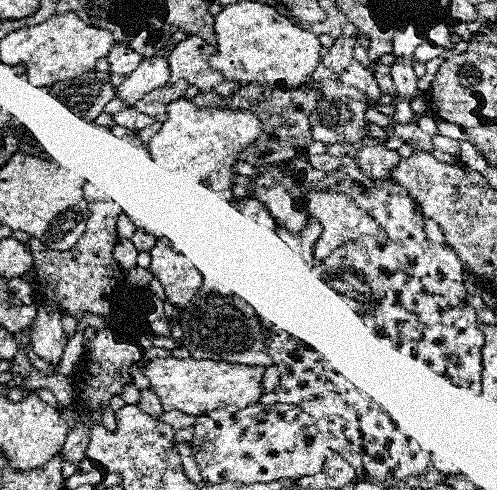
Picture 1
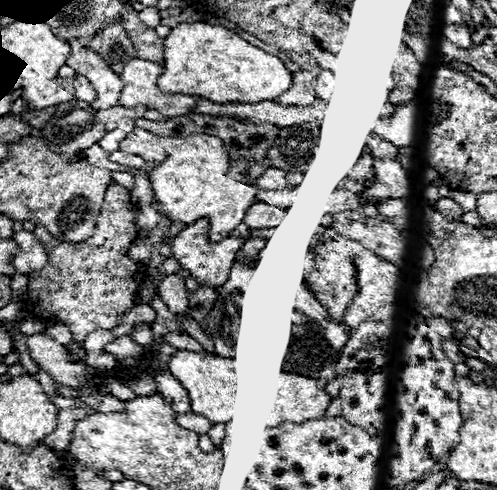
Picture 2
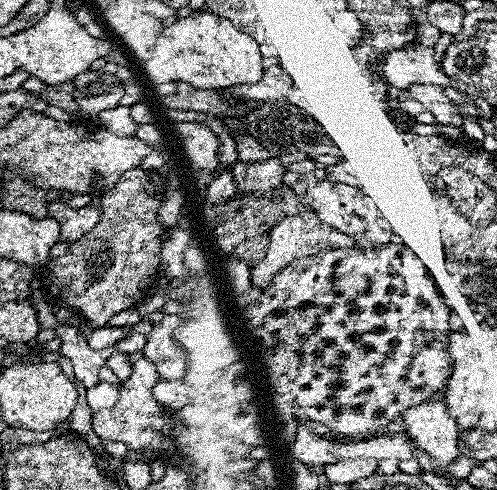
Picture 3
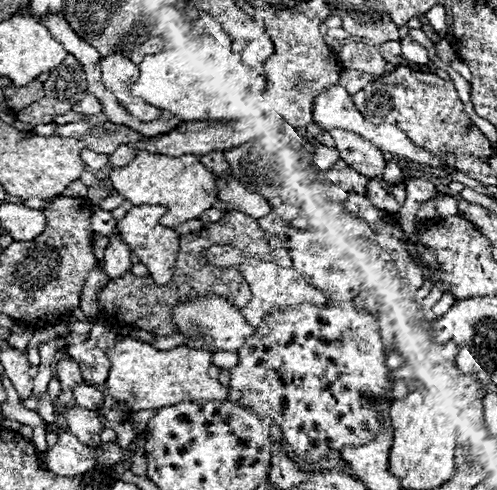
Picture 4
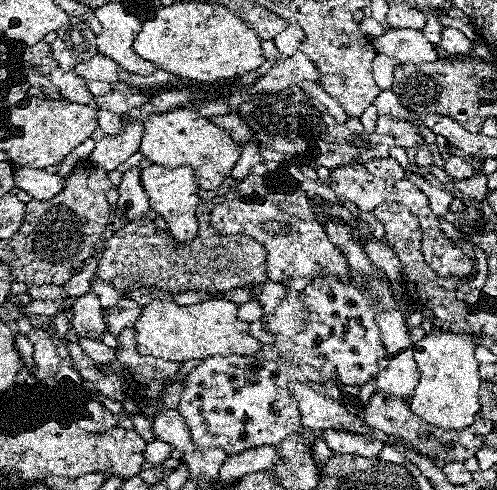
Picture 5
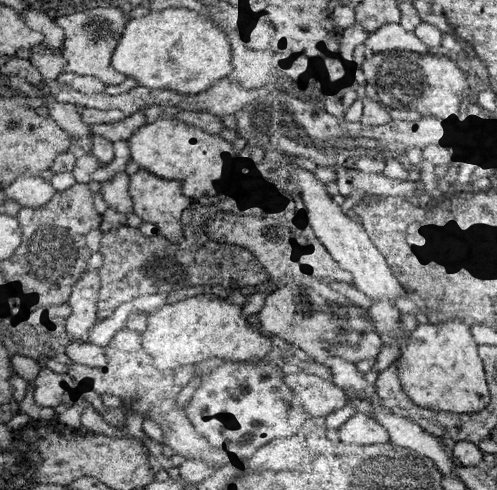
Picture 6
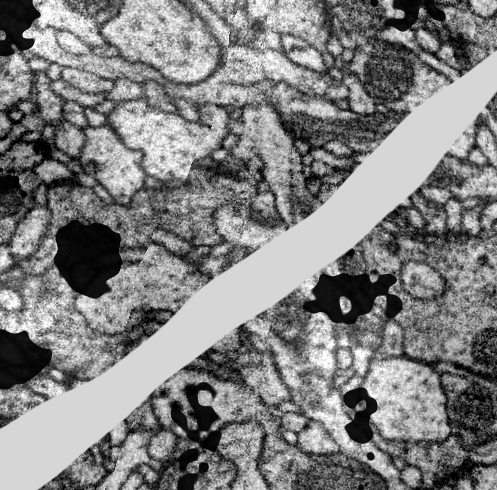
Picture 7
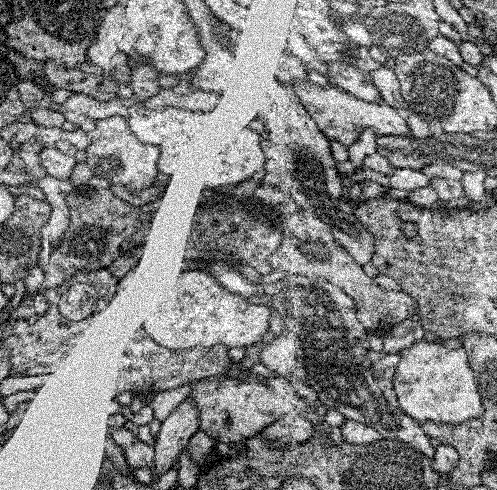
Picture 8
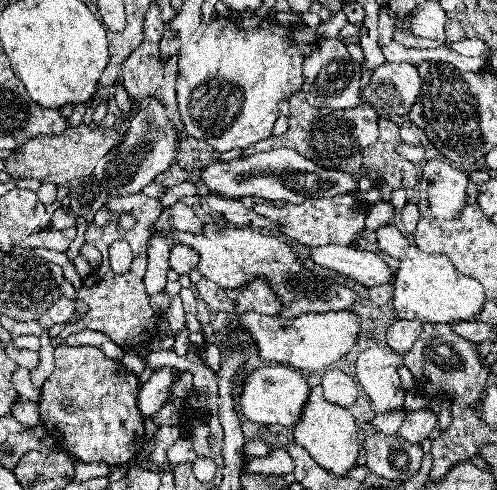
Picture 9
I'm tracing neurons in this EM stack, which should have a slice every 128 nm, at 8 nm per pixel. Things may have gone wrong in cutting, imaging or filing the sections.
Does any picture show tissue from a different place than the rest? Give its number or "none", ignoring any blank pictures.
9

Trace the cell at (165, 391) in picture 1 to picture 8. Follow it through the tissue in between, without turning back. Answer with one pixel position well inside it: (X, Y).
(194, 311)

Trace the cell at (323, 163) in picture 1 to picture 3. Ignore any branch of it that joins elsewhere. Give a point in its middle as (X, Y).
(250, 151)

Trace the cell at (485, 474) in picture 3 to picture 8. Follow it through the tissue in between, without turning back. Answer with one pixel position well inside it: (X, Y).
(445, 461)

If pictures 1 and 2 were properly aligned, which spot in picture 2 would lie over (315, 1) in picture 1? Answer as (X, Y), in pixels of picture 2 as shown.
(282, 20)

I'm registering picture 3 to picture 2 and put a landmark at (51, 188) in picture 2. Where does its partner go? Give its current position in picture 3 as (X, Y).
(75, 166)

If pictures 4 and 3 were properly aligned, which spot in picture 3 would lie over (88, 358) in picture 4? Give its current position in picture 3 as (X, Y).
(158, 345)

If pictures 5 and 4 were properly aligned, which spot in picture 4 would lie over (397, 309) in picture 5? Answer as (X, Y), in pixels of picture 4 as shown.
(375, 365)

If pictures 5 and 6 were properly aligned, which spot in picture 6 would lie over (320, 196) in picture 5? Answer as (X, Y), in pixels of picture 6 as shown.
(307, 192)

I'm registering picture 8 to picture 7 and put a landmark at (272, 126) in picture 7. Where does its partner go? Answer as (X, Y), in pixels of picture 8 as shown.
(300, 142)

